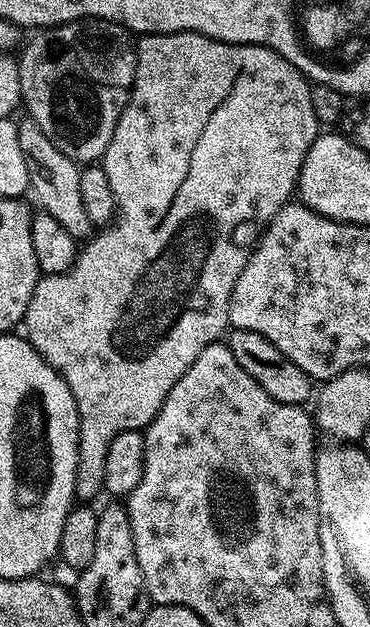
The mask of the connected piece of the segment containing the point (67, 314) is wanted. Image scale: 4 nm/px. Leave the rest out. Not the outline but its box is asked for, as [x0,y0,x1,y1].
[22,32,322,502]

